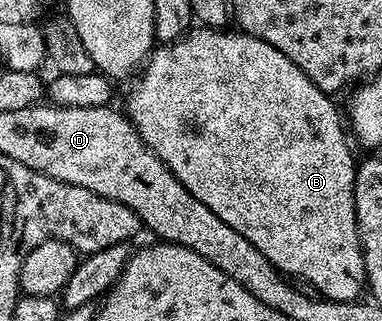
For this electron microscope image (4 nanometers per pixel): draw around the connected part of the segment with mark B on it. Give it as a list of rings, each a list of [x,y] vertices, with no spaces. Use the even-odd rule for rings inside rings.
[[[195,27],[186,35],[160,44],[147,57],[142,66],[143,74],[136,79],[135,86],[132,87],[131,94],[127,97],[125,116],[144,144],[159,157],[161,163],[165,163],[165,167],[171,169],[175,178],[196,199],[205,203],[205,207],[209,207],[209,211],[213,211],[213,215],[217,215],[222,221],[229,223],[229,227],[233,227],[233,231],[245,235],[245,239],[249,239],[249,243],[253,243],[253,247],[257,247],[257,251],[261,251],[261,255],[265,255],[265,259],[269,259],[269,263],[276,265],[280,273],[290,275],[292,278],[304,277],[312,285],[310,288],[328,301],[354,302],[360,296],[358,293],[364,292],[365,278],[363,275],[363,253],[359,250],[359,232],[355,218],[357,161],[354,161],[349,154],[343,153],[347,149],[348,134],[339,132],[345,129],[344,122],[343,125],[339,122],[339,113],[335,110],[334,103],[323,94],[326,92],[320,86],[312,83],[288,57],[281,55],[281,51],[277,51],[277,47],[242,31],[226,33],[227,31],[223,27]]]

